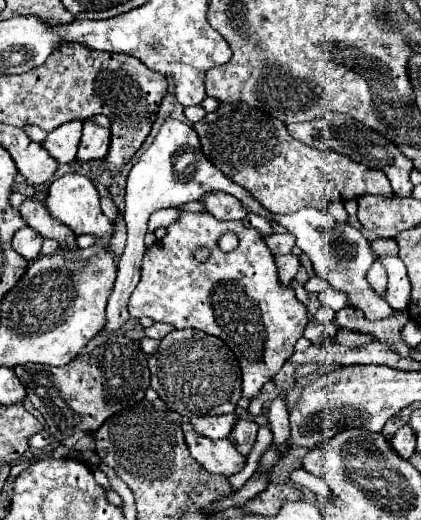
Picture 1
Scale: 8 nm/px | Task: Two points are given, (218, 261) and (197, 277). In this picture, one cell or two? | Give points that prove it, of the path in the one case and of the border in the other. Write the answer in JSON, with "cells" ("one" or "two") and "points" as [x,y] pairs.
{"cells":"one","points":[[223,269]]}

